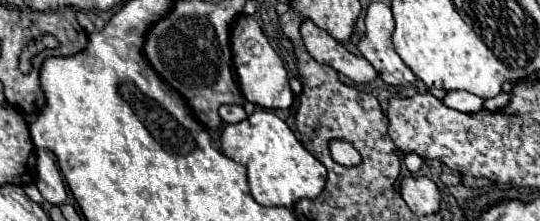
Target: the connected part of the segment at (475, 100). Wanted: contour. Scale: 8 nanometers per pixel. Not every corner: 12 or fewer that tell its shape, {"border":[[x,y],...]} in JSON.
{"border":[[446,91],[442,103],[462,113],[484,107],[484,99],[468,91]]}

